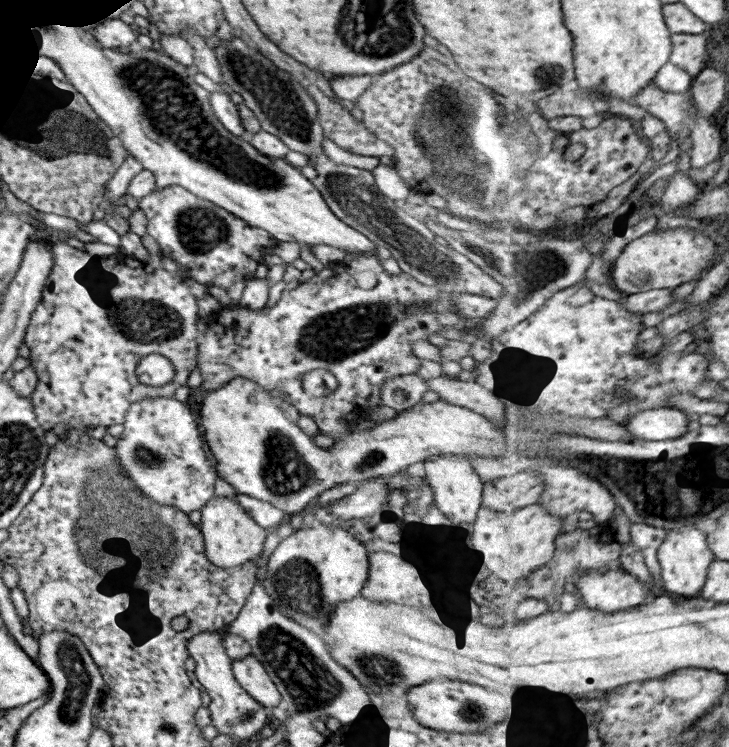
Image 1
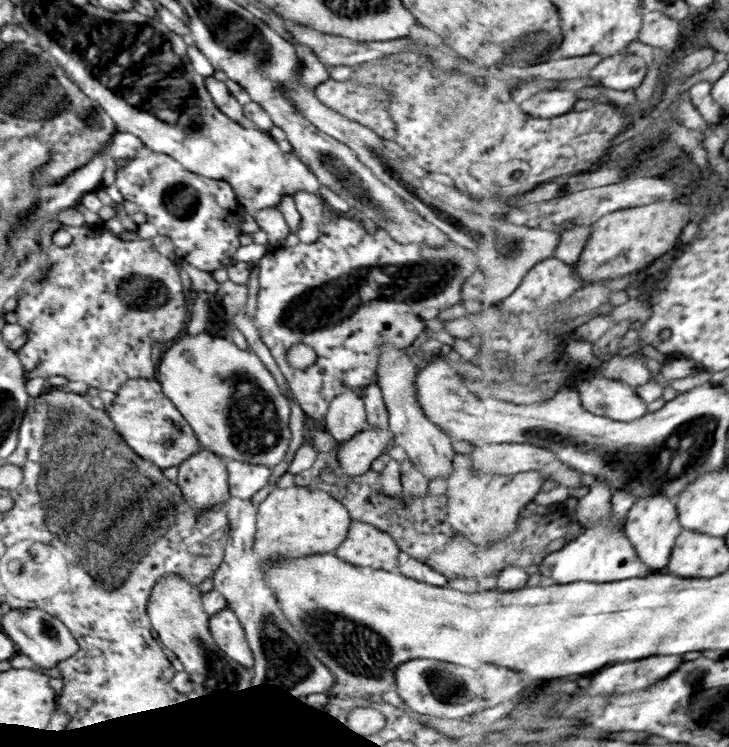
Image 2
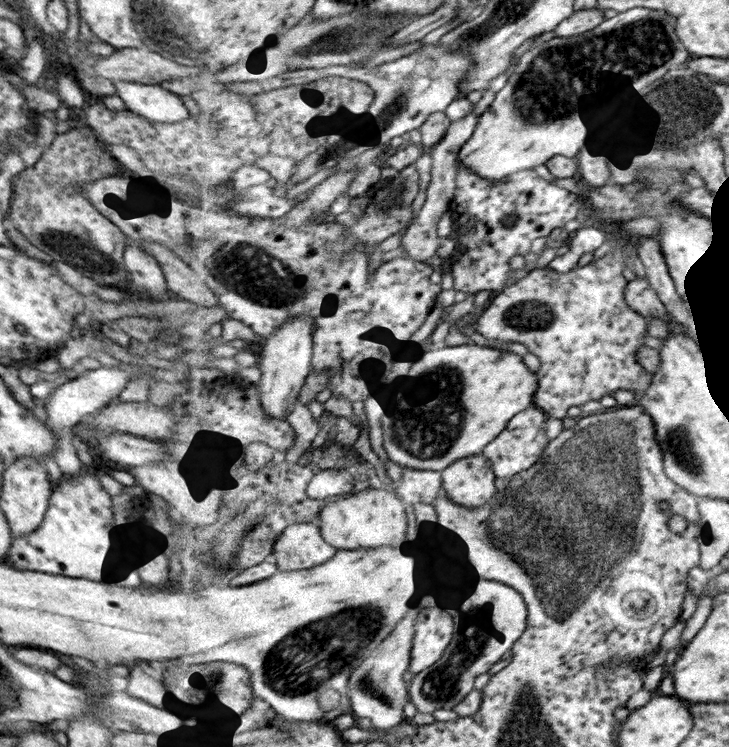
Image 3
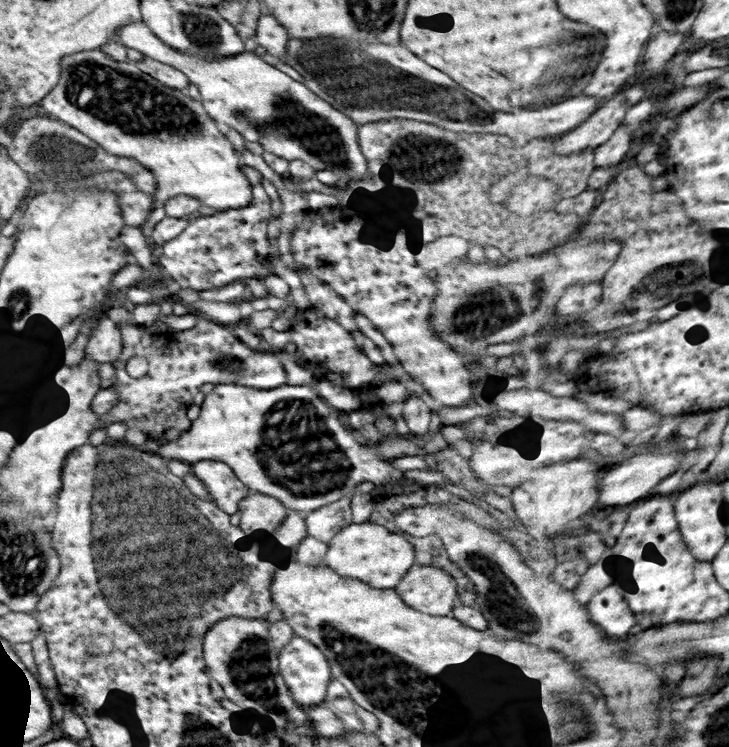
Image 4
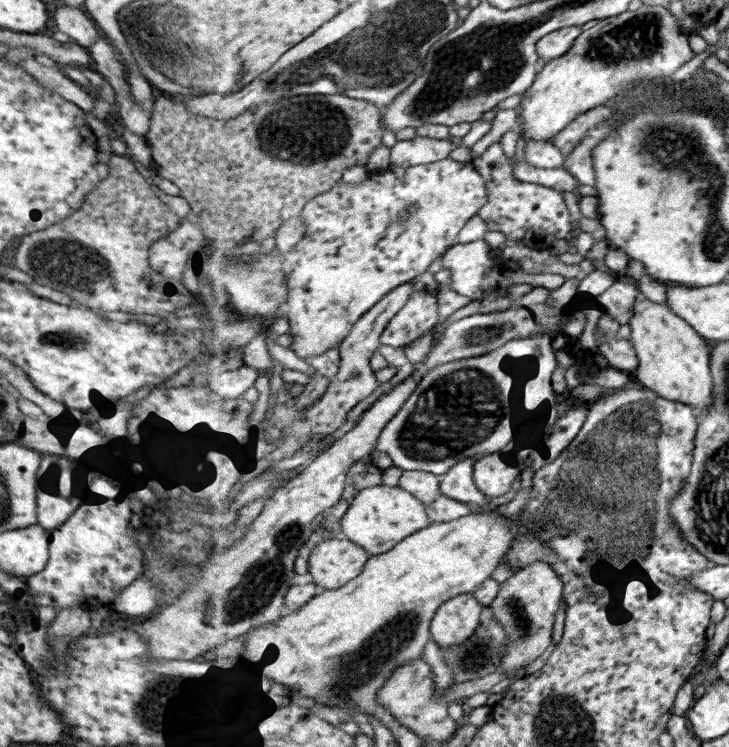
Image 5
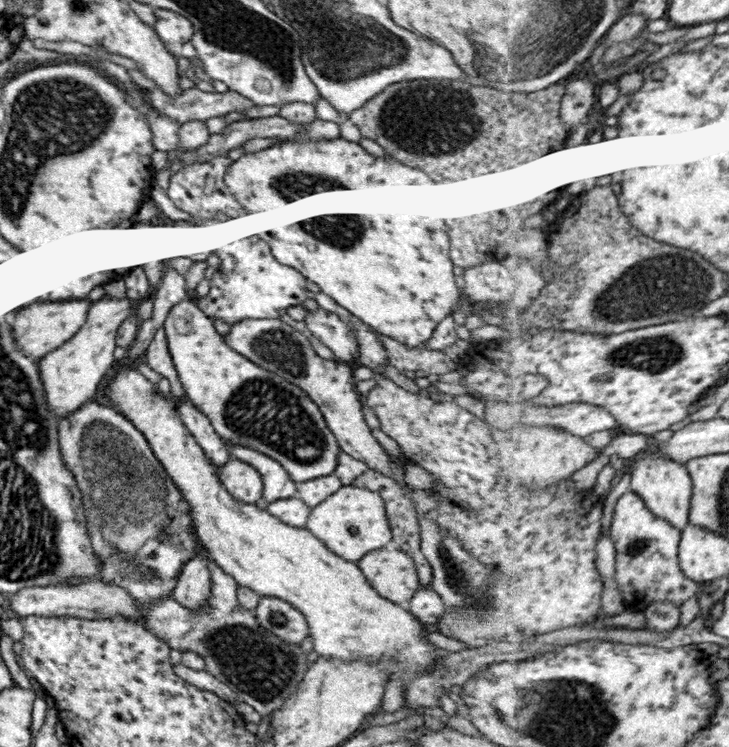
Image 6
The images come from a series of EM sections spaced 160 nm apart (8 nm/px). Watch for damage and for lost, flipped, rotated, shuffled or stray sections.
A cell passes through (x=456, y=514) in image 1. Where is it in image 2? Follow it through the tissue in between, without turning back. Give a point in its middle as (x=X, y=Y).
(x=431, y=451)

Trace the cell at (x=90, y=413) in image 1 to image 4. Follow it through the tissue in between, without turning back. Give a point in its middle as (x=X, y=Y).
(x=179, y=362)

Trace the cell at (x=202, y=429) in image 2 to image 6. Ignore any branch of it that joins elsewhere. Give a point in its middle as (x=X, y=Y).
(x=245, y=405)

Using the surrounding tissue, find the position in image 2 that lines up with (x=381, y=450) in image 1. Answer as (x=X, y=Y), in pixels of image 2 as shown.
(x=356, y=423)

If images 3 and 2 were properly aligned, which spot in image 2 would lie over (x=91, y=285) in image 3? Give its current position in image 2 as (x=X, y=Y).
(x=596, y=292)

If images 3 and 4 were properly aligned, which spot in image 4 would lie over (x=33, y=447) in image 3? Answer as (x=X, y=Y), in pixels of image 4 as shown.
(x=697, y=490)

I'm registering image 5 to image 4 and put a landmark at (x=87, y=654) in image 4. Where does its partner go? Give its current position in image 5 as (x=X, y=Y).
(x=676, y=611)

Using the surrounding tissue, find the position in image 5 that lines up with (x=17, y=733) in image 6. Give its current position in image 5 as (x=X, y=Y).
(x=715, y=715)

